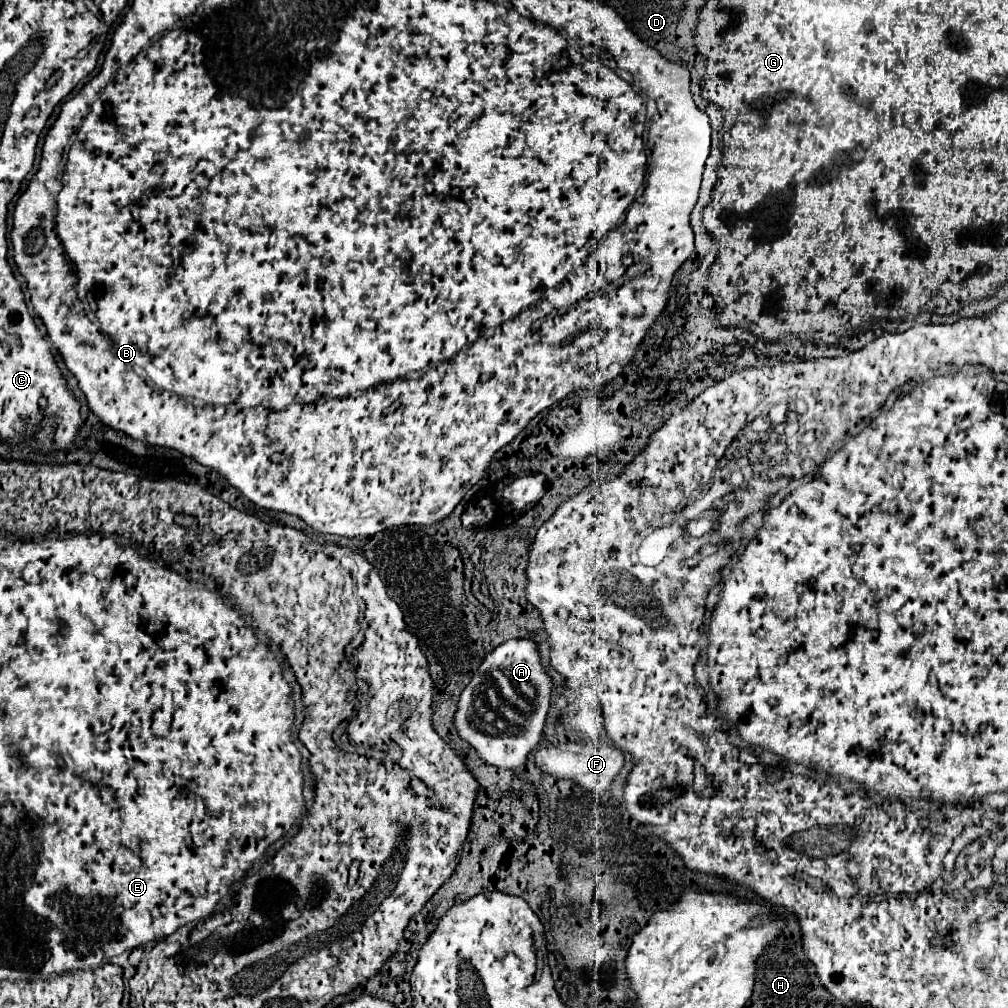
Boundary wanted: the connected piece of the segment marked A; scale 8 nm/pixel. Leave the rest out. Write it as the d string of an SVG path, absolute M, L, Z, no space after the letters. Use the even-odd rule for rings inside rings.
M532 638L508 640L484 658L478 672L464 688L456 712L456 730L464 742L476 748L482 762L494 764L498 768L520 768L526 764L528 754L544 740L544 724L550 710L550 690L552 676L542 666L538 644Z

